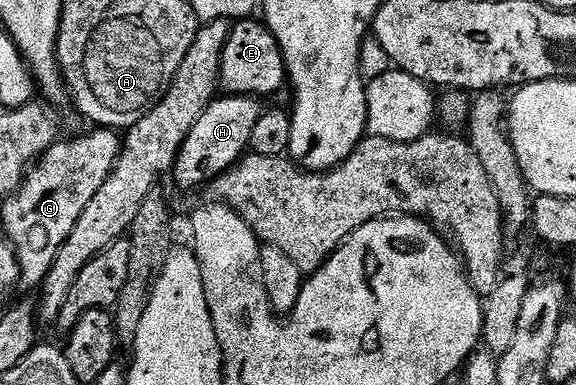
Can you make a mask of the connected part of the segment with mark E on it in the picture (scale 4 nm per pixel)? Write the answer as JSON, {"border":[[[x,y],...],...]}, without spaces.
{"border":[[[240,20],[235,23],[222,52],[220,65],[219,89],[225,95],[276,94],[286,86],[284,73],[284,57],[280,51],[278,40],[268,31],[268,27],[260,20]]]}

